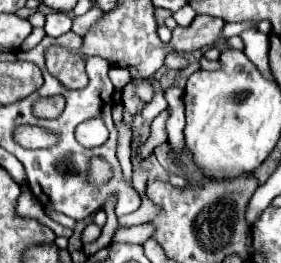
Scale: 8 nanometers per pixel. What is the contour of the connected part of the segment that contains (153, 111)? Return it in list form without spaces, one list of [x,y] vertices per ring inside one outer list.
[[[154,80],[154,98],[152,98],[152,102],[148,104],[148,108],[142,110],[144,120],[150,124],[162,110],[166,110],[166,106],[168,106],[168,104],[166,104],[166,100],[164,100],[164,90],[162,90],[160,82]]]

